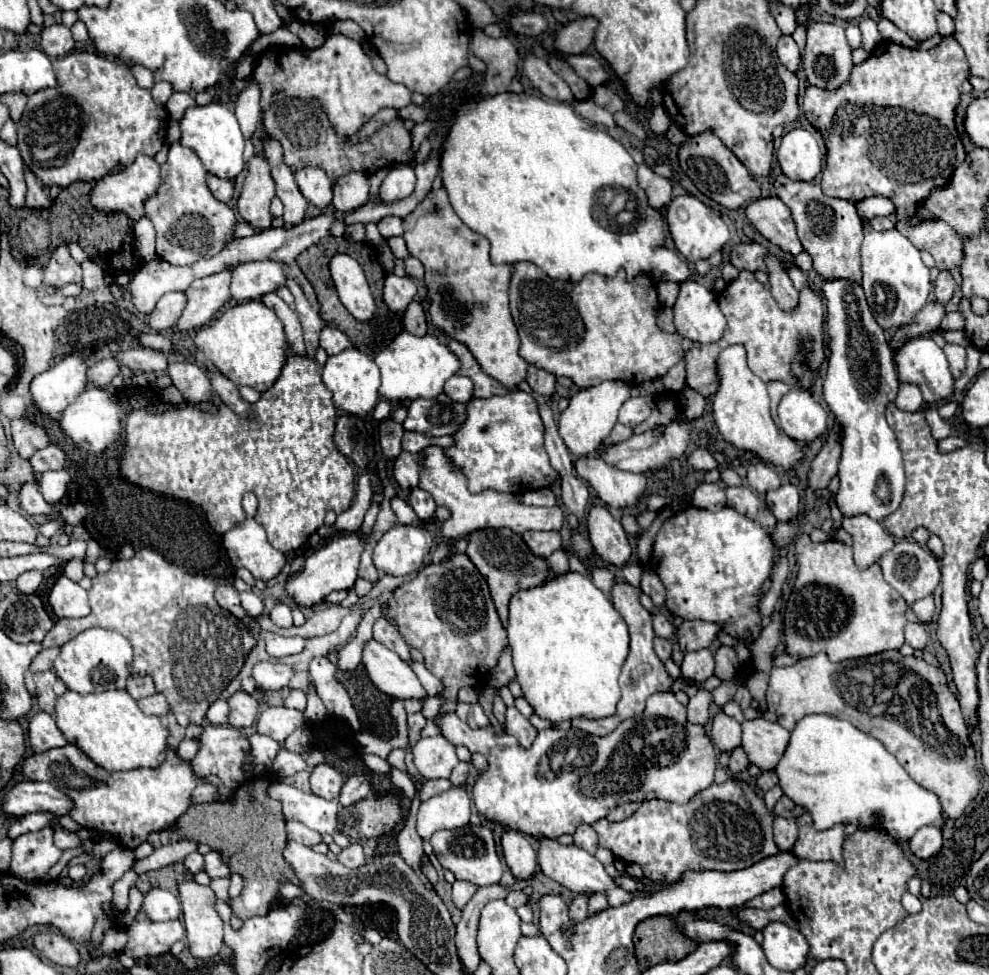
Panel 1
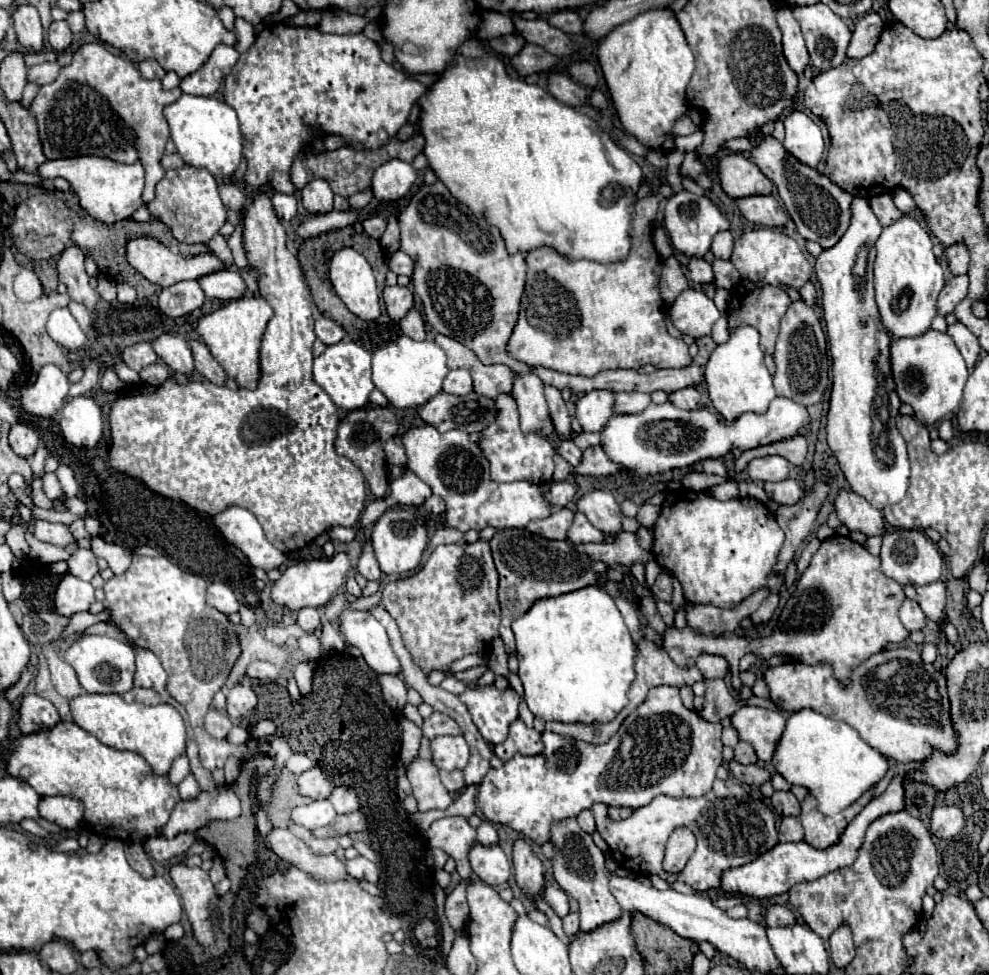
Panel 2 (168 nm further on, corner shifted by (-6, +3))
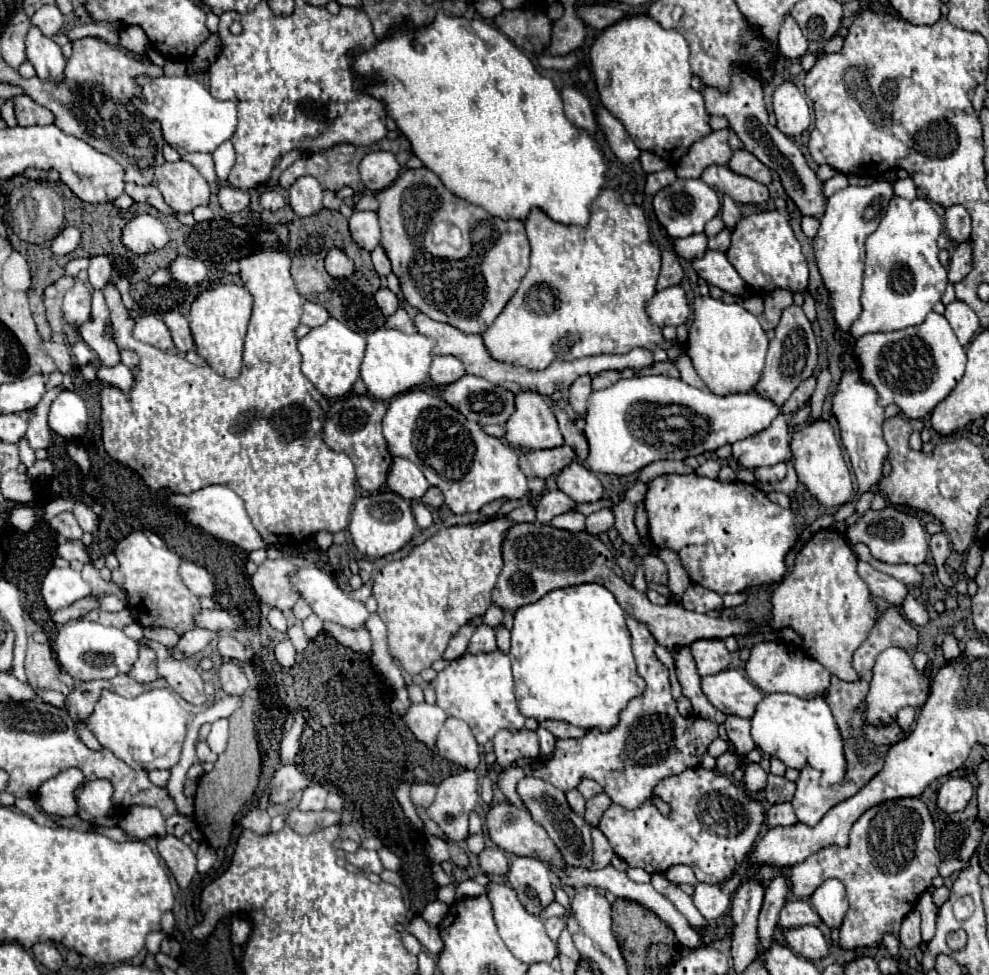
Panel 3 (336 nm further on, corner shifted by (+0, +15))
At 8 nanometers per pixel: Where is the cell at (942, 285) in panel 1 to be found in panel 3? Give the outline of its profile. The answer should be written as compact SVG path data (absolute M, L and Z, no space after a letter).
M954 204L954 206L946 208L946 230L954 242L966 240L970 236L972 220L970 220L970 214L964 206Z

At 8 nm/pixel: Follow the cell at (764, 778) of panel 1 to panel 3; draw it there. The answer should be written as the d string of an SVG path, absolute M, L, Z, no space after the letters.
M726 752L726 754L722 754L722 756L716 758L716 770L718 770L720 774L730 776L736 768L738 768L738 760L736 760L736 756L732 756L730 752Z

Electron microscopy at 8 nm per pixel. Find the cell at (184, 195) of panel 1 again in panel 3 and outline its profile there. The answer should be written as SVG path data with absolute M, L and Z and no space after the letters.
M166 162L156 168L154 186L162 192L168 206L178 212L192 212L196 206L208 204L210 186L190 162Z

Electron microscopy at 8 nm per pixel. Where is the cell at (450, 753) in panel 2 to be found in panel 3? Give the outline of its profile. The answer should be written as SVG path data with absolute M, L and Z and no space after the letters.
M448 718L438 734L436 750L442 758L460 764L464 768L476 768L480 764L478 742L470 726L460 718Z

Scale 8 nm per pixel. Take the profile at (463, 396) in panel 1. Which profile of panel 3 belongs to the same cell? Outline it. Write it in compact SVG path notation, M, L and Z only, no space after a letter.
M436 356L430 366L430 378L436 386L448 386L464 376L464 366L454 356Z

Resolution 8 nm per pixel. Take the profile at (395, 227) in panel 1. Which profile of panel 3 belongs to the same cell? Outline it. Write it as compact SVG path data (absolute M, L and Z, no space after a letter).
M354 212L348 218L348 228L358 248L372 252L380 244L380 226L376 212Z

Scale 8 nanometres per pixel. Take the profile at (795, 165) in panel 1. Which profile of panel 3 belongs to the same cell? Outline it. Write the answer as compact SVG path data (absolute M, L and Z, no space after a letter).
M792 78L774 88L772 106L776 114L776 126L786 136L798 136L810 126L810 110L806 98Z

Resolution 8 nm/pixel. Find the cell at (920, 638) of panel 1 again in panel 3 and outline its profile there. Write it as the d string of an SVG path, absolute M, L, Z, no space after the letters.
M858 562L858 576L866 582L866 586L870 588L870 592L878 598L884 598L886 602L890 602L892 606L900 606L908 594L906 584L902 584L900 580L882 574L878 570L874 570L868 562Z

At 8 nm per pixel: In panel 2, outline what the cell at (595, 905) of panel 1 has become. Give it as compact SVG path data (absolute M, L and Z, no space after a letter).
M566 820L562 824L554 824L552 832L552 844L554 844L554 878L560 882L562 890L578 900L580 904L580 930L590 932L598 928L600 924L612 922L622 914L620 904L614 900L612 892L608 890L608 868L604 866L604 854L602 850L592 842L592 836L582 832L576 820Z

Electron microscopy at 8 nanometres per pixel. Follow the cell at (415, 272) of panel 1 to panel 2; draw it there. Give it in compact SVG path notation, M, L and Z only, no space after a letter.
M402 250L394 252L392 256L388 256L388 266L390 266L390 270L396 272L396 274L412 276L412 272L414 272L414 260L412 260L406 252L402 252Z

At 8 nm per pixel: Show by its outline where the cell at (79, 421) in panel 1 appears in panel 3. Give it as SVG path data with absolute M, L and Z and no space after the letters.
M62 390L50 406L48 424L58 436L66 440L76 440L84 436L88 426L88 410L84 400L76 392Z

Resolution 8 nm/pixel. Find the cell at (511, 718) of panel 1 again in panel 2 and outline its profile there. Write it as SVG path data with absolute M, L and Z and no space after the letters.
M514 720L510 724L508 738L502 744L494 746L494 754L500 760L510 760L510 756L514 756L518 752L524 756L534 756L542 750L544 750L544 746L540 740L540 732L536 732L534 728L528 728L522 720Z

